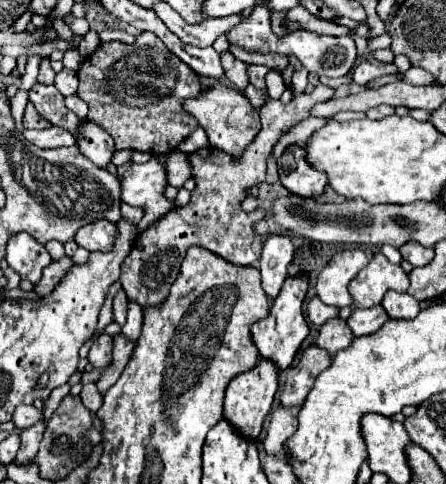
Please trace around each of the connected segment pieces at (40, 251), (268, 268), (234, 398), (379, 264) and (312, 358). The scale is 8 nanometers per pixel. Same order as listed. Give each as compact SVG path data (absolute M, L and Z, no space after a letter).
M21 232L9 238L7 262L21 278L37 284L41 280L43 268L51 264L51 256L43 244L39 244L27 232Z
M269 236L263 244L259 270L261 286L269 298L275 298L287 278L287 266L293 260L293 244L289 236Z
M259 358L259 362L243 372L243 374L237 374L229 386L227 386L227 394L225 394L225 410L223 410L223 416L245 436L249 438L257 438L259 432L261 432L261 426L263 426L263 420L265 416L269 414L271 410L271 404L273 404L273 396L279 388L279 366L267 358Z
M381 252L351 280L349 292L353 294L353 308L371 308L381 302L387 290L405 292L409 278L401 266L391 264Z
M309 346L295 368L287 372L287 382L281 392L281 406L293 408L301 406L311 392L317 376L331 364L331 356L319 346Z

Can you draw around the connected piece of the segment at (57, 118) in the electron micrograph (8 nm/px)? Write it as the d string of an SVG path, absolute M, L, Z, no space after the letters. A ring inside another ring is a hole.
M37 82L31 90L29 90L29 102L35 104L37 112L49 120L53 126L61 126L65 130L69 130L75 138L77 138L77 126L81 126L83 120L77 118L77 114L69 112L69 108L63 102L65 98L61 94L57 94L55 86L45 86L41 82Z

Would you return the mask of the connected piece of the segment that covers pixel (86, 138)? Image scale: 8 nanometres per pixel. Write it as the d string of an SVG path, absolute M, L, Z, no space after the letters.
M83 122L83 126L79 128L79 150L81 154L85 154L91 162L95 162L101 168L107 168L111 164L111 158L115 154L115 142L113 138L97 124L93 122Z

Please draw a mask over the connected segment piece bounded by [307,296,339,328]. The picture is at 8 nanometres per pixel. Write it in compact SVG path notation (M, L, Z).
M315 296L315 298L311 298L311 300L309 300L309 304L307 304L307 316L309 316L309 320L311 320L317 328L319 328L319 326L323 326L327 320L337 318L337 314L339 314L339 310L337 310L337 308L323 304L317 296Z

